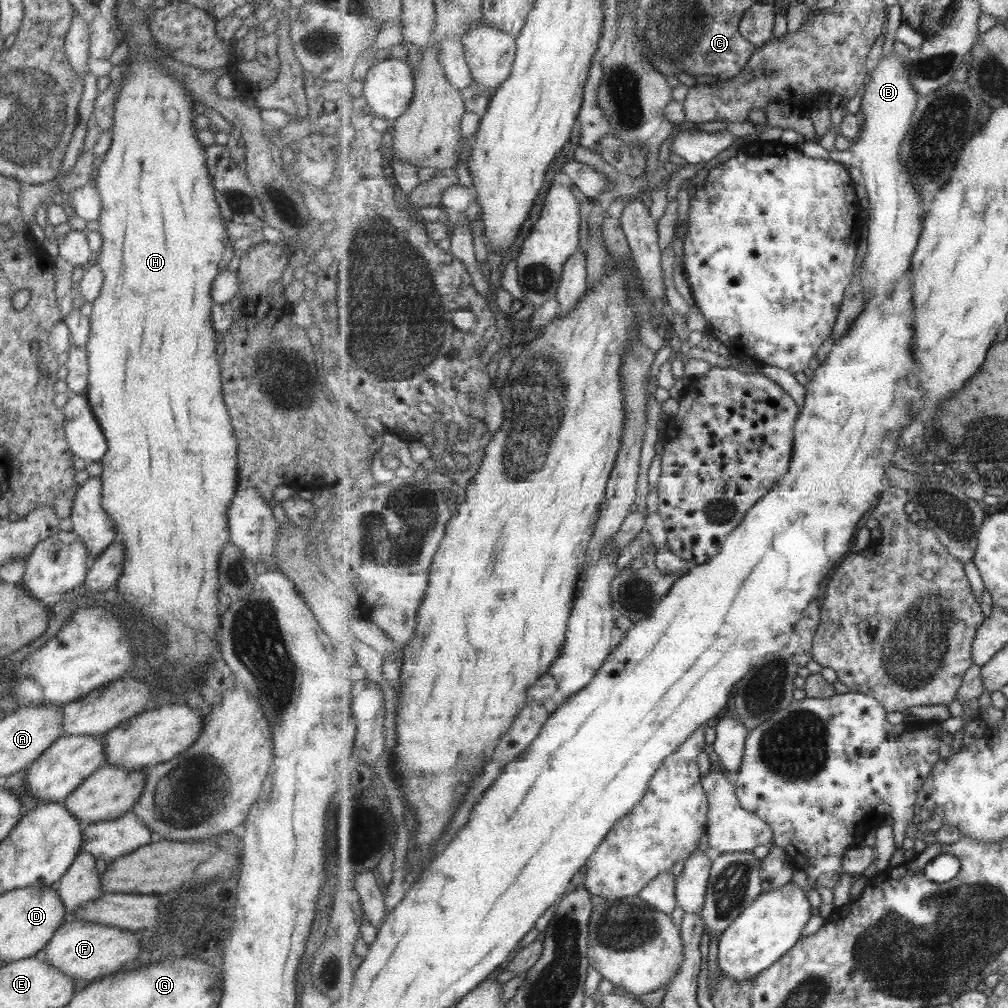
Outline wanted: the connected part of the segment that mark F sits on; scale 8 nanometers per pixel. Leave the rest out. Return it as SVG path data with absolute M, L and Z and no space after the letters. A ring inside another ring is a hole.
M68 919L53 932L51 940L40 952L53 969L67 975L75 986L81 987L115 973L128 962L134 962L140 951L139 937L133 931Z

